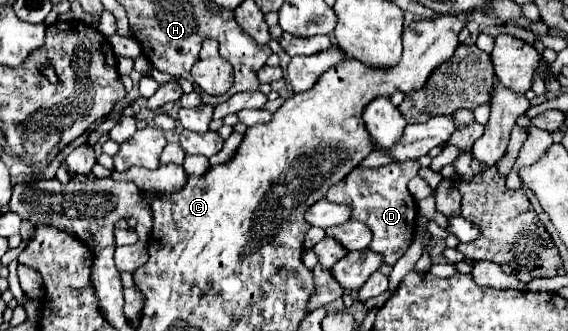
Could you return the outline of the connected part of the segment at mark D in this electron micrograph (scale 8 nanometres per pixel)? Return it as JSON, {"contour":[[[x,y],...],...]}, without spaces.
{"contour":[[[416,160],[396,162],[380,168],[356,168],[342,182],[332,186],[326,194],[330,202],[352,206],[352,218],[364,222],[372,230],[372,252],[384,254],[384,262],[396,264],[396,260],[408,250],[416,232],[416,200],[408,192],[406,184],[420,170]]]}

